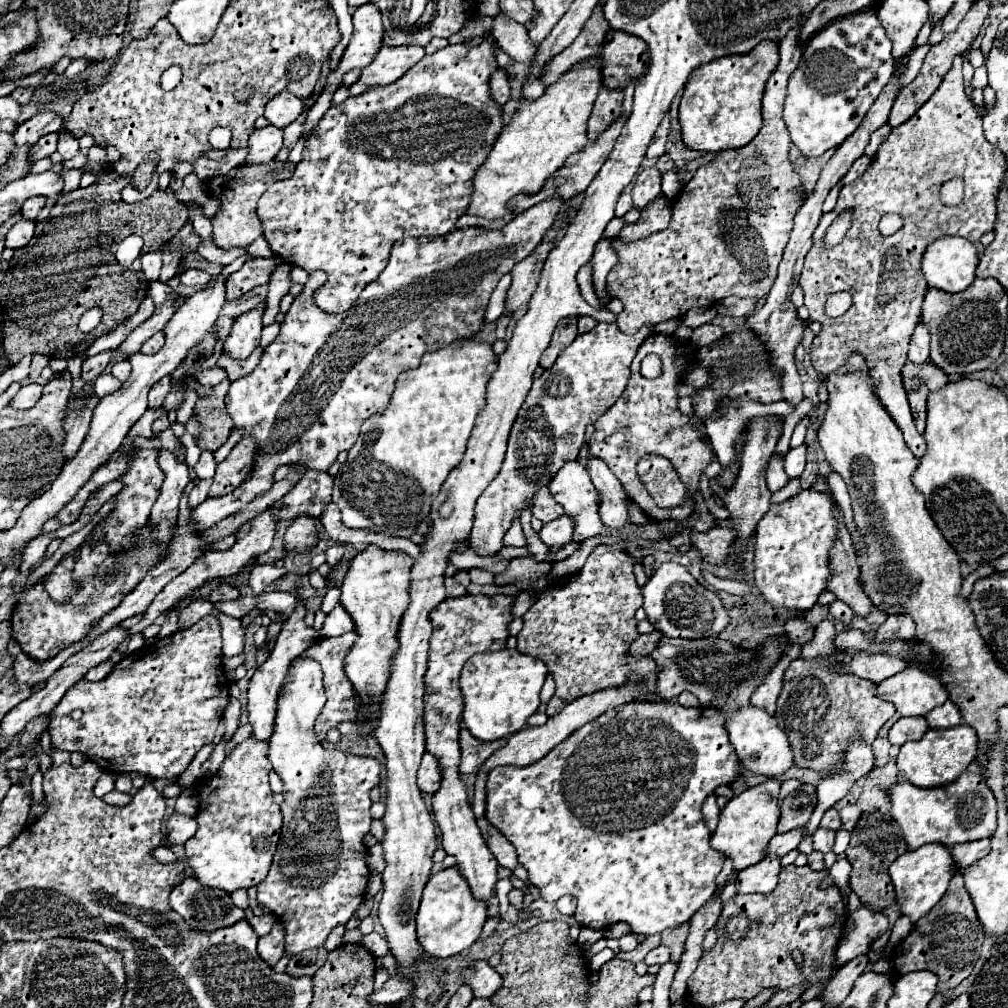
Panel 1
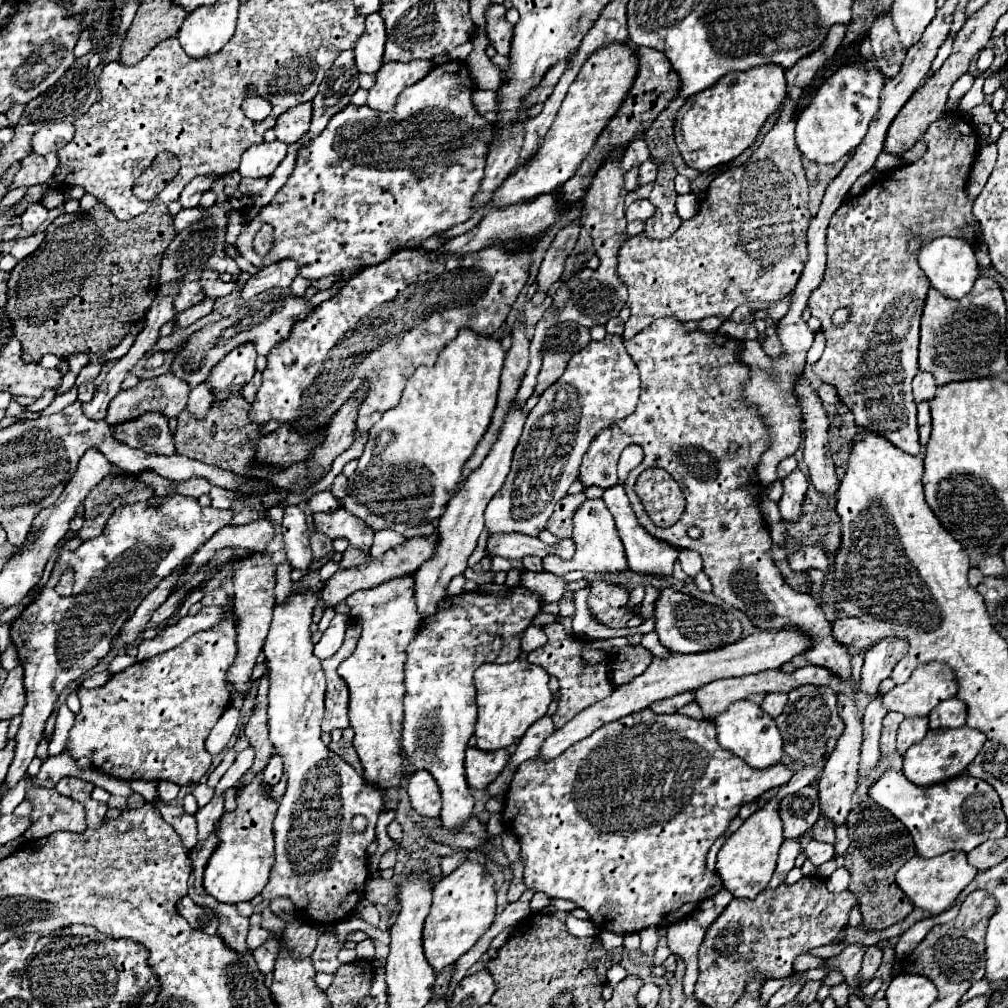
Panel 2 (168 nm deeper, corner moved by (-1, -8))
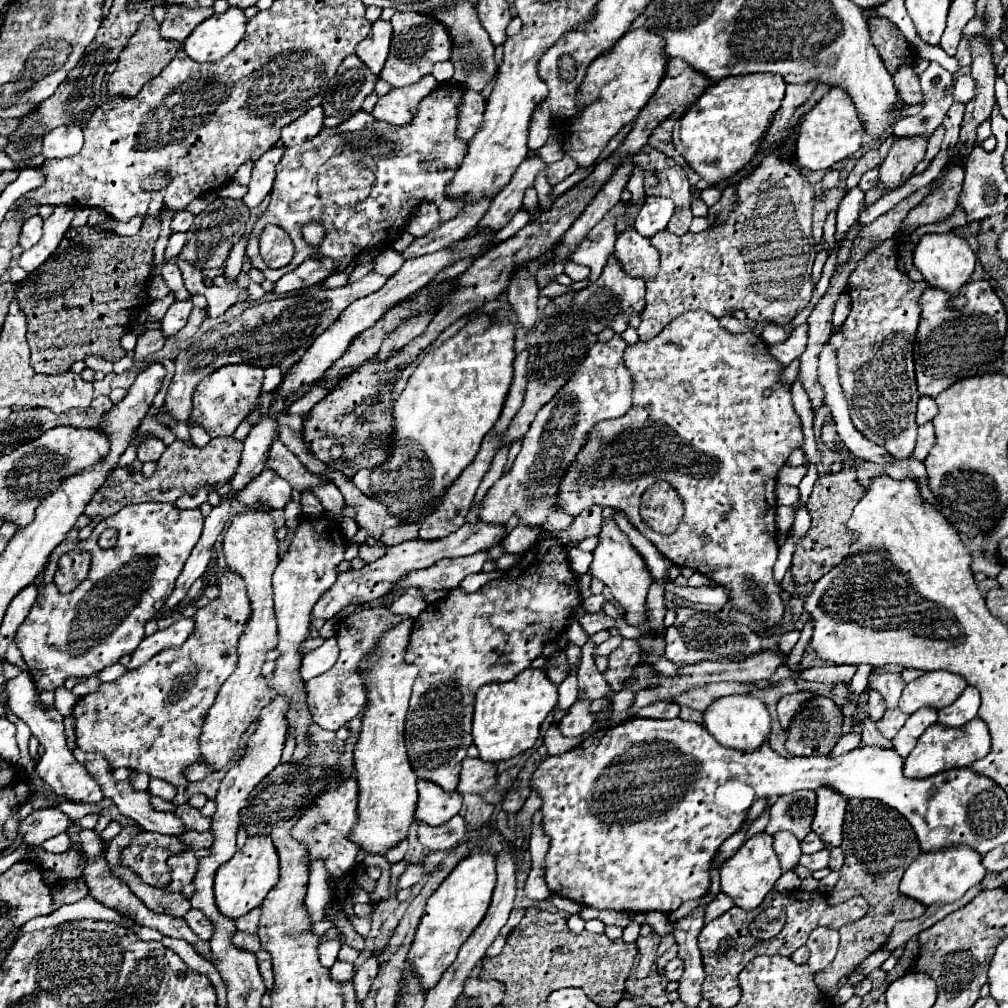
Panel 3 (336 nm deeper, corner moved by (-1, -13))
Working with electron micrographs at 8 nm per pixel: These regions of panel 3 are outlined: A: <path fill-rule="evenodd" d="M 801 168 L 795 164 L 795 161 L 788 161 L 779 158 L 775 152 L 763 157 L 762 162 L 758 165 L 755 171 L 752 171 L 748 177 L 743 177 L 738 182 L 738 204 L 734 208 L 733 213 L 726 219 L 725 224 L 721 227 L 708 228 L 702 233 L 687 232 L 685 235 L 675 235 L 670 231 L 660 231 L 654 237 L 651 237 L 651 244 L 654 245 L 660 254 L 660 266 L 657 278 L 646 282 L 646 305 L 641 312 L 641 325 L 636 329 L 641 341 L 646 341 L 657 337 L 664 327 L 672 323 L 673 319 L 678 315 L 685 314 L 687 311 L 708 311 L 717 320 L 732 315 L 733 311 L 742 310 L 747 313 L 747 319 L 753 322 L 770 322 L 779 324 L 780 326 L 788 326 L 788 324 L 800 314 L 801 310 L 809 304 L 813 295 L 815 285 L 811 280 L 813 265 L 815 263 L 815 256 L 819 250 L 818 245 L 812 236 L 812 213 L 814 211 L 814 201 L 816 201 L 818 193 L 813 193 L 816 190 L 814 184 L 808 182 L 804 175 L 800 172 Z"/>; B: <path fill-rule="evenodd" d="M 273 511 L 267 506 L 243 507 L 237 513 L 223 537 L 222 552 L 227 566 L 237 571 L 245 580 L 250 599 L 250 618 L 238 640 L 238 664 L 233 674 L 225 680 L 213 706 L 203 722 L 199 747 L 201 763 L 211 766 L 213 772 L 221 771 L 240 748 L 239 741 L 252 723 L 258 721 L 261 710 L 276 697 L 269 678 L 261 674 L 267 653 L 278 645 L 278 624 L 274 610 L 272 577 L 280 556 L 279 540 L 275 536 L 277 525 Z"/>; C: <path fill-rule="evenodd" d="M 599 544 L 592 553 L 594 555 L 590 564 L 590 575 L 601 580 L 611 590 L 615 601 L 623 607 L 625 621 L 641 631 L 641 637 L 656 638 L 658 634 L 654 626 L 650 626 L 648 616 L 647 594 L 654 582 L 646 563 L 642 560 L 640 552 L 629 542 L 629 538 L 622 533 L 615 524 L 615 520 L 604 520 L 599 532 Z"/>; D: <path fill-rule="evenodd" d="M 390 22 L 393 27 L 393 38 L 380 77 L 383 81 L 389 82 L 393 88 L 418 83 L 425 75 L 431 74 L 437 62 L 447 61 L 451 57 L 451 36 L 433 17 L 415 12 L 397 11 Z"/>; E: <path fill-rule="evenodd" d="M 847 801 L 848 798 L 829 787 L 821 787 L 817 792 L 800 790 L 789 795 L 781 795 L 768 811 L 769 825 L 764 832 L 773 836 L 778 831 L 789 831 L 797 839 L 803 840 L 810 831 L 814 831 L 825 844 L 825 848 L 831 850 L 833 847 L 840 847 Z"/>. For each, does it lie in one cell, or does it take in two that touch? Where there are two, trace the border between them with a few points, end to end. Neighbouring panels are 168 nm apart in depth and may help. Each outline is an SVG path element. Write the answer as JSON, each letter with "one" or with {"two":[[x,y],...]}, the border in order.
{"A":"one","B":"one","C":"one","D":"one","E":{"two":[[816,792],[814,814],[810,824],[812,830]]}}

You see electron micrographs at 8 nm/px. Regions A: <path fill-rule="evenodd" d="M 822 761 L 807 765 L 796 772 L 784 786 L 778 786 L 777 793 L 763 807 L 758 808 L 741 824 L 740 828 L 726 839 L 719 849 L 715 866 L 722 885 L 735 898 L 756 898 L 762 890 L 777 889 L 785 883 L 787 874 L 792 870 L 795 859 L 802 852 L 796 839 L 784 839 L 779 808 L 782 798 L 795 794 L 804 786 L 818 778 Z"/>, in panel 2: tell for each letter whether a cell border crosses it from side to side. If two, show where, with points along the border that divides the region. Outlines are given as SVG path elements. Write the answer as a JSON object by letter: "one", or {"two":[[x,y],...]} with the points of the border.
{"A":{"two":[[784,839],[778,850],[776,864],[765,886],[766,888]]}}

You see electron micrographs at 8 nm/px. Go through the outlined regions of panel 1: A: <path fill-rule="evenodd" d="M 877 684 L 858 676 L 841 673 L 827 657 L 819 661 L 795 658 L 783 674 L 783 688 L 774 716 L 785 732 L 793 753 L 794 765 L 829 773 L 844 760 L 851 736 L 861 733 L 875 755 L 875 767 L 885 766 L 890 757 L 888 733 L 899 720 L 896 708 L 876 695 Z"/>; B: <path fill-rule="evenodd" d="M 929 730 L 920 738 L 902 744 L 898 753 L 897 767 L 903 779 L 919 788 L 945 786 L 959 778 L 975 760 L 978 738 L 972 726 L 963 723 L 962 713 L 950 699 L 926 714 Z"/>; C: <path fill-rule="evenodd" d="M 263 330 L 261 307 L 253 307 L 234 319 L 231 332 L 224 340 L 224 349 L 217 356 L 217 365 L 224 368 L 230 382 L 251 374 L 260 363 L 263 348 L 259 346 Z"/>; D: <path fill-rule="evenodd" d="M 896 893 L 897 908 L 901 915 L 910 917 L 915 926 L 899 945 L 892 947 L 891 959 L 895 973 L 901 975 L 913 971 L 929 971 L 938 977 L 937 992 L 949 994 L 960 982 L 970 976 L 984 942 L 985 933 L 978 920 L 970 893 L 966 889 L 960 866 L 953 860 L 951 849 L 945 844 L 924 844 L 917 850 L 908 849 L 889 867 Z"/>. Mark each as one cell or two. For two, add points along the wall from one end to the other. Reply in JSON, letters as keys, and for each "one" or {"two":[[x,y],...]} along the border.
{"A":{"two":[[896,713],[877,731],[871,744]]},"B":{"two":[[962,723],[951,727],[929,729]]},"C":{"two":[[258,346],[243,360],[229,357],[223,350]]},"D":{"two":[[960,871],[948,882],[947,889],[939,901],[914,922]]}}

